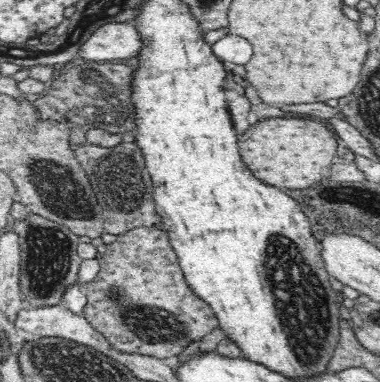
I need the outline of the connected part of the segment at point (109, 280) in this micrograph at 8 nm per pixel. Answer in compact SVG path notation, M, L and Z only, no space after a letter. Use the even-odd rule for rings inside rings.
M138 227L128 230L118 235L116 241L108 245L106 253L98 259L100 259L100 272L92 282L84 285L87 303L82 316L104 335L110 346L118 352L143 354L158 359L170 358L178 356L190 342L200 341L214 328L219 328L218 320L209 304L204 304L204 300L196 298L188 288L165 229Z

